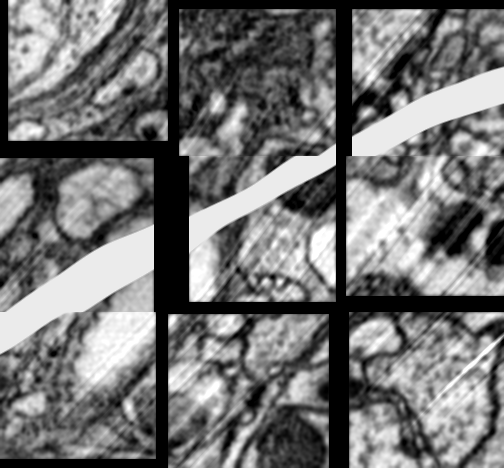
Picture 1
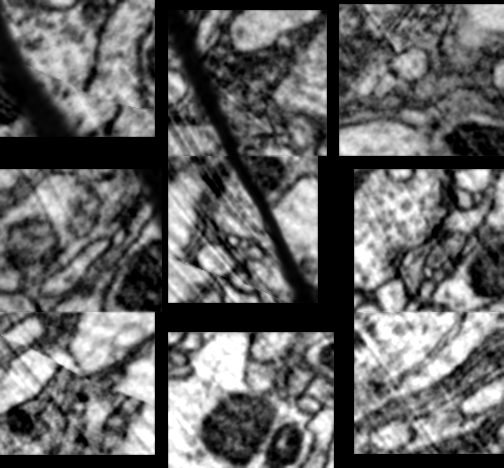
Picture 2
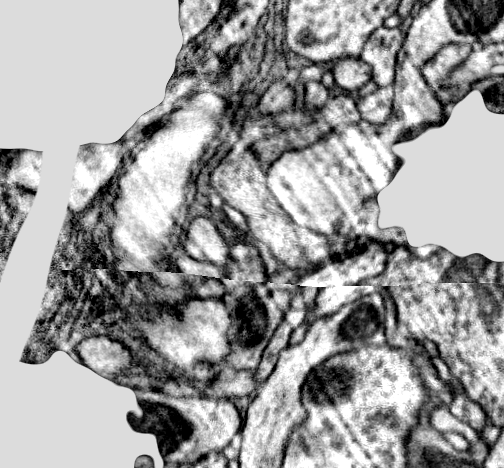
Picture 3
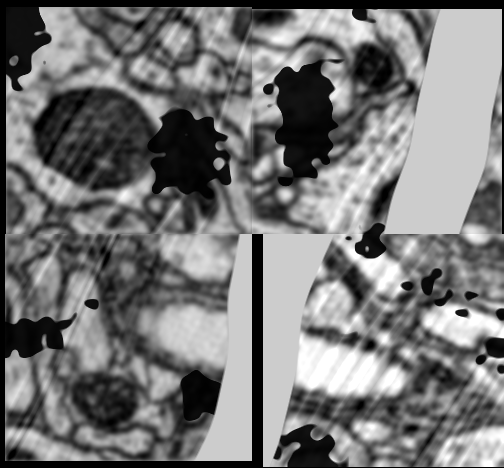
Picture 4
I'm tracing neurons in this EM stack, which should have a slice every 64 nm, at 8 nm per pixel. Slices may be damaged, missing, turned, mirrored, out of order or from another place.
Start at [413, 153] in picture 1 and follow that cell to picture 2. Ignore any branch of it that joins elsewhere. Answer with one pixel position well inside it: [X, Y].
[192, 342]

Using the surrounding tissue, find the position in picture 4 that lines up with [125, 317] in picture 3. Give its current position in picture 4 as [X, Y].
[83, 283]

